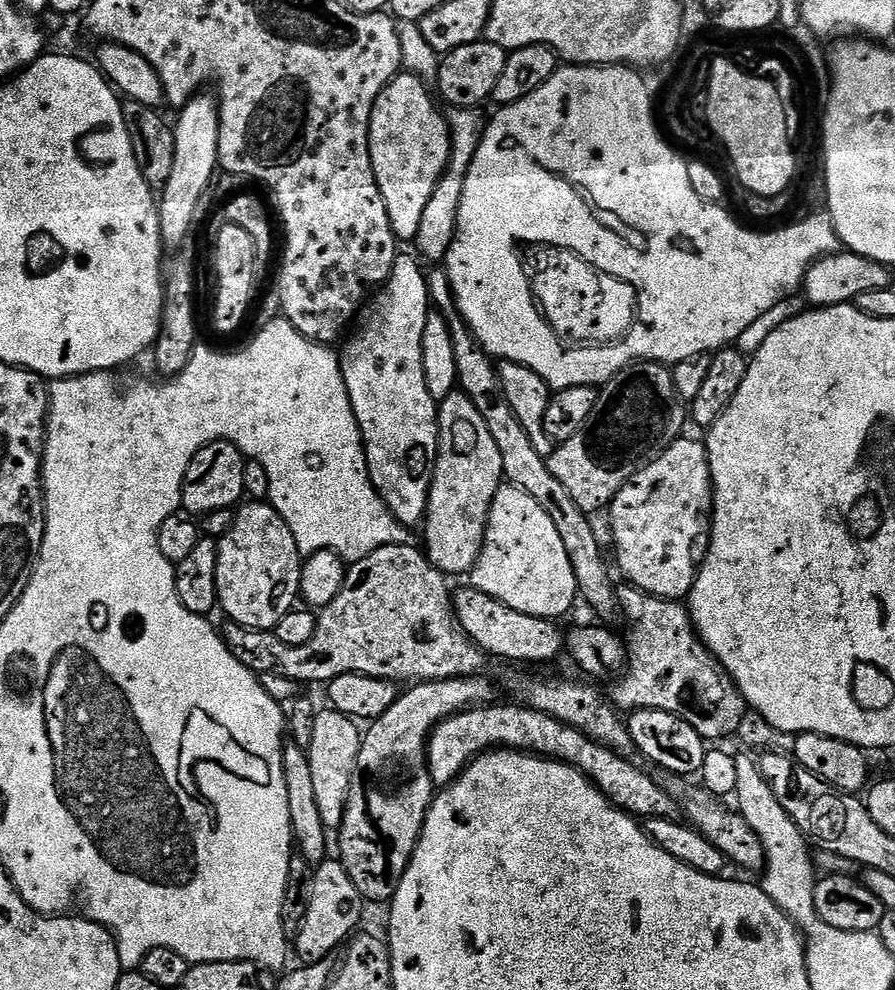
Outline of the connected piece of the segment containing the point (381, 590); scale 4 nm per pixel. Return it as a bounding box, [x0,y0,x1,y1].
[222,542,486,686]

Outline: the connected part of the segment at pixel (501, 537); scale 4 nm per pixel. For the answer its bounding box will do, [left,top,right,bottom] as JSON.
[470,486,578,620]

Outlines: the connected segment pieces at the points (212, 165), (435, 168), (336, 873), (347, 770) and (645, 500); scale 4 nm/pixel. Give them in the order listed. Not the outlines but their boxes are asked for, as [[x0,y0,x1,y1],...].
[[158,94,220,250],[370,74,451,241],[294,858,366,965],[306,710,362,829],[612,438,712,600]]

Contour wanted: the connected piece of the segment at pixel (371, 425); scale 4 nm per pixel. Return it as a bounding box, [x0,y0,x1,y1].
[339,255,440,526]

